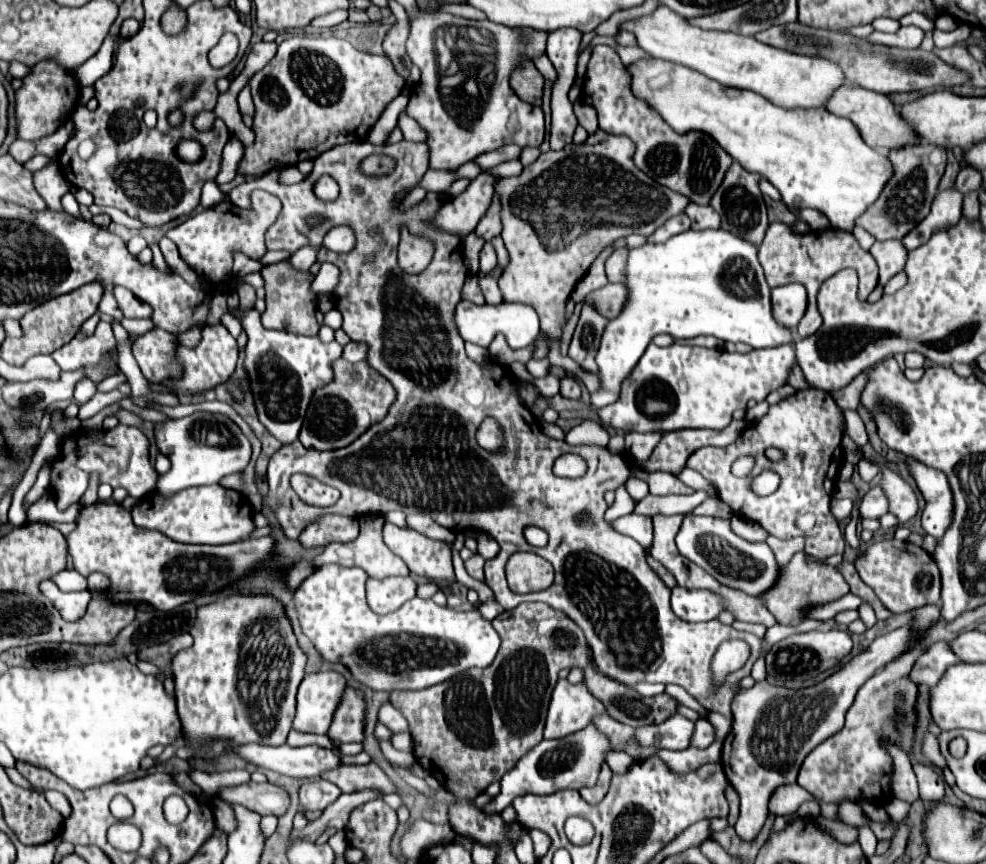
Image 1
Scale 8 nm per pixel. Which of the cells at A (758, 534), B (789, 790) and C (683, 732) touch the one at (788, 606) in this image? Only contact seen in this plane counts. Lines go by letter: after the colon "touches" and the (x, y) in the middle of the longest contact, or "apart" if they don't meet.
A: apart
B: apart
C: apart

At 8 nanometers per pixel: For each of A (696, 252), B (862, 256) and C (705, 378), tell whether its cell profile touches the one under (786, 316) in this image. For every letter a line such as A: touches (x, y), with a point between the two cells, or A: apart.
A: touches (774, 315)
B: touches (806, 297)
C: apart

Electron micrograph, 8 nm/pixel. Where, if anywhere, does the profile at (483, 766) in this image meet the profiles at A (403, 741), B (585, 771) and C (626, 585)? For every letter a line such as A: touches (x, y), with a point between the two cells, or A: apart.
A: touches (412, 742)
B: touches (519, 760)
C: touches (580, 628)

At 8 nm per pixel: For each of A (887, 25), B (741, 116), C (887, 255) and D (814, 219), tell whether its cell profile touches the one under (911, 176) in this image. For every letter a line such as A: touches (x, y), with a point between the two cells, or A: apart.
A: apart
B: touches (883, 188)
C: touches (889, 239)
D: apart

